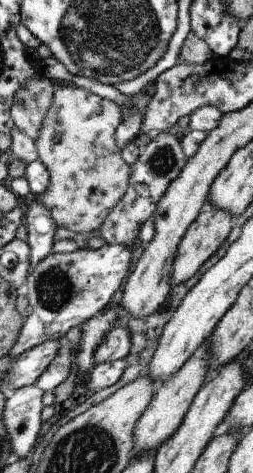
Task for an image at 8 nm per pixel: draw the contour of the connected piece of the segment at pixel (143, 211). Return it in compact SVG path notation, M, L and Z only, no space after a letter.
M160 132L148 144L138 150L136 161L130 165L130 174L124 197L112 208L101 224L101 239L106 244L132 245L140 249L137 234L141 224L147 221L156 210L156 205L168 185L178 176L188 158L184 156L180 146L180 138L167 132Z

